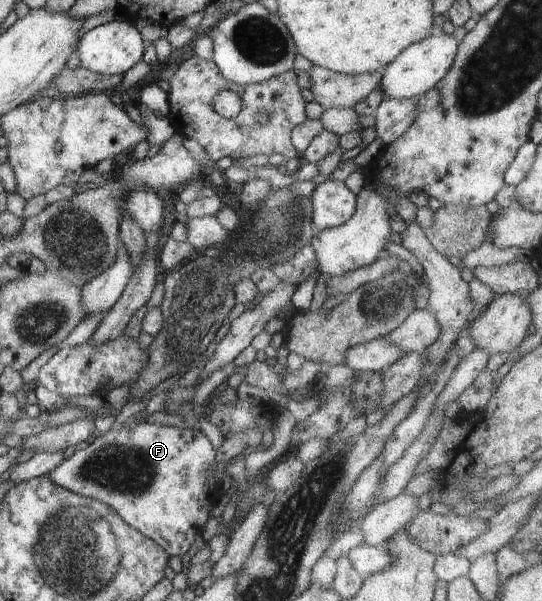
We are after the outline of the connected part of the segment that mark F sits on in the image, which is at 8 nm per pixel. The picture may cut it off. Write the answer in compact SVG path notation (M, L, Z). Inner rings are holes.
M130 420L121 428L97 433L93 442L85 443L81 449L76 447L48 475L59 487L115 509L131 528L160 544L169 558L182 557L195 542L197 534L204 531L211 509L224 495L223 488L215 479L216 454L216 448L200 430L146 422L133 423Z

